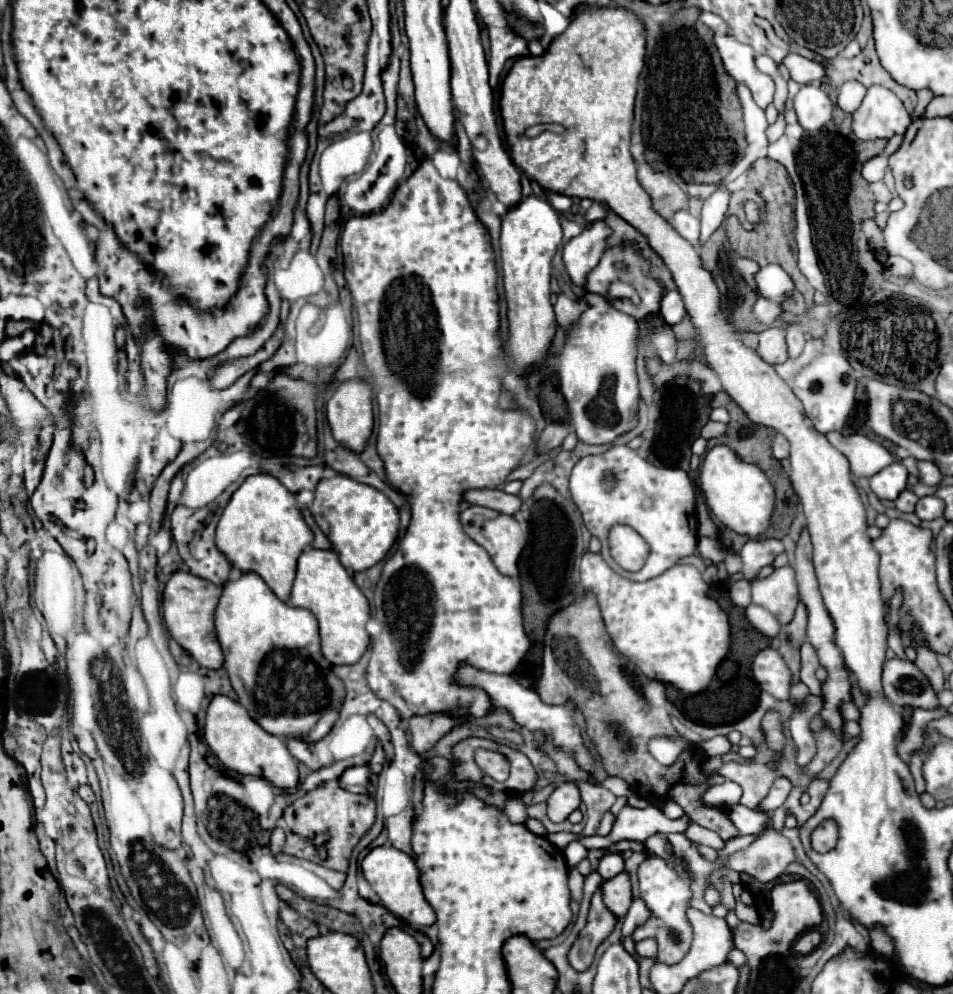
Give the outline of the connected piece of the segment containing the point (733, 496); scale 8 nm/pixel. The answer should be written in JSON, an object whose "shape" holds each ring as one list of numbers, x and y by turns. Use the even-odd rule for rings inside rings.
{"shape":[[713,446,700,467,699,488,719,523,737,534,759,536,767,530,775,508,775,488,757,464,747,464,729,446]]}

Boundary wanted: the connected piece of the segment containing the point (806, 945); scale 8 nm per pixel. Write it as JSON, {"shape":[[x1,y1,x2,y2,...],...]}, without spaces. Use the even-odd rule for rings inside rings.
{"shape":[[809,930,805,934,801,934,801,938,795,942,793,950,801,952,801,954,809,954,811,950,815,950,821,944,821,934,817,930]]}

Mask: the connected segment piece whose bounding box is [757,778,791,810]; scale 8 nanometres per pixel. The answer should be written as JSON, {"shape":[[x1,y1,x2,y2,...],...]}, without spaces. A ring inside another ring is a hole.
{"shape":[[779,778,773,782,771,786,771,792,767,794,767,798,763,798,757,806,757,810,777,810,789,796,791,792,791,782,785,780,785,778]]}

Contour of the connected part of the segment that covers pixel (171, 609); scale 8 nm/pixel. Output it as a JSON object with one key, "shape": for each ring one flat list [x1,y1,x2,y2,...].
{"shape":[[175,572,169,582,165,584,161,597,161,608,164,623,167,624,171,636,185,648,201,666,205,668,221,668,223,666,223,652,217,644,217,634,213,628,213,616,217,608,217,600,221,596,221,586,193,576,191,572]]}

